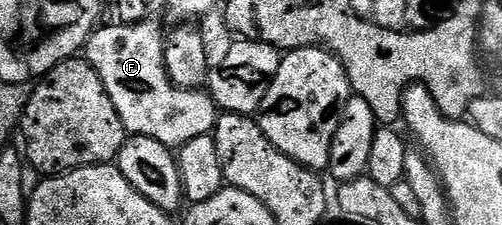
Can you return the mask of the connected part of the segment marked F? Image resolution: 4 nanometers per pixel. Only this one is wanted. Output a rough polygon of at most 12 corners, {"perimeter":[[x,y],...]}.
{"perimeter":[[152,21],[101,25],[86,57],[129,135],[179,148],[218,107],[164,66]]}

